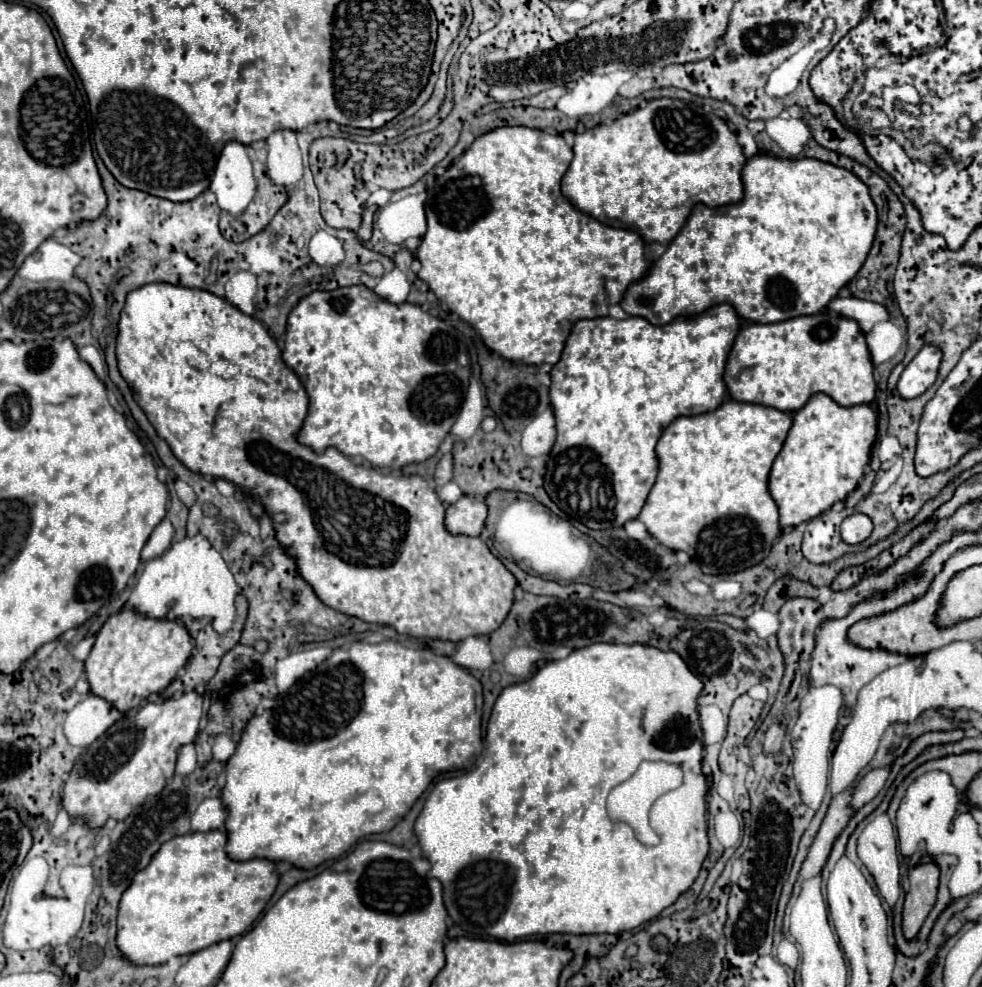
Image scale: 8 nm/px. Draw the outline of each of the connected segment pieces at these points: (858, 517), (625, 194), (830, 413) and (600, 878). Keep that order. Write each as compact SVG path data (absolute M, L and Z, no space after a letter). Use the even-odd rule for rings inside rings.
M855 513L847 519L843 519L843 523L841 523L841 537L849 545L859 545L859 543L867 541L871 537L871 531L873 531L871 519L861 513Z
M653 99L645 107L621 115L611 125L597 125L575 135L573 161L561 181L563 195L597 221L639 233L647 243L669 245L685 225L693 205L733 205L743 201L741 171L747 163L737 135L727 123L695 103L681 99Z
M817 393L809 399L809 403L793 415L793 427L785 439L781 453L777 455L771 475L769 475L769 493L779 507L781 527L795 527L805 523L819 513L831 509L837 501L847 499L853 493L865 473L865 467L871 459L871 449L877 439L877 413L871 405L853 405L841 407L829 395Z
M593 643L589 647L583 647L583 649L577 649L573 651L569 657L565 659L559 659L559 661L547 661L545 665L541 665L537 669L537 673L523 681L523 683L515 683L515 685L509 685L501 691L501 695L497 697L495 705L493 705L493 711L491 711L491 717L489 717L489 725L487 725L487 749L485 749L485 757L481 761L481 765L477 765L471 773L467 775L459 775L459 777L447 777L447 779L441 779L439 783L435 783L435 787L431 789L427 801L425 801L425 807L421 811L421 815L417 817L415 821L415 835L419 837L419 845L421 845L421 851L423 851L423 857L427 857L431 861L431 871L429 875L439 879L441 885L443 885L443 899L445 899L445 907L451 915L451 919L467 933L471 935L477 935L477 937L495 937L495 939L501 939L501 941L517 941L517 939L523 939L523 937L531 937L531 935L549 935L549 933L575 933L575 935L583 935L583 933L621 933L621 931L629 931L629 929L635 929L637 925L649 921L649 919L655 919L665 907L673 905L677 901L677 897L681 893L685 893L693 881L697 879L699 871L701 871L701 865L709 853L709 839L707 839L707 807L705 807L705 797L707 797L707 779L701 771L701 763L703 763L703 731L701 731L701 723L699 723L699 711L697 711L697 697L699 697L699 691L703 689L703 683L689 671L689 667L685 665L685 661L675 653L675 651L661 651L657 647L649 647L649 645L641 645L641 643L633 643L633 645L615 645L615 643ZM641 761L665 761L665 763L671 763L671 765L679 765L681 773L683 773L683 785L677 789L677 791L670 791L667 795L661 796L654 803L650 815L649 823L658 835L661 835L661 843L657 847L647 847L643 845L637 837L635 837L634 830L626 823L613 821L607 813L607 795L611 793L613 787L625 783L635 771L637 767L641 765Z

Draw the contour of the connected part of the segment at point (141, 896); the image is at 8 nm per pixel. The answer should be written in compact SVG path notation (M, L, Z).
M207 831L207 833L187 833L175 837L155 853L151 863L135 875L131 887L123 893L119 905L119 931L117 943L123 955L133 963L167 963L175 955L195 953L211 943L237 937L245 933L259 913L265 909L271 899L279 873L275 863L269 859L251 859L251 861L233 861L227 851L227 833L225 831Z

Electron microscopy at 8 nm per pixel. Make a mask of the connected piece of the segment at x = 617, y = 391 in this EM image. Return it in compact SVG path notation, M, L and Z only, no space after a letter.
M721 303L715 305L707 311L703 311L703 315L695 315L695 317L679 317L667 325L655 327L649 321L645 321L643 317L629 317L625 321L617 321L613 317L597 317L597 319L581 319L579 323L575 323L575 327L571 329L571 335L567 339L563 357L557 365L553 365L551 371L551 407L553 407L553 415L557 421L557 441L551 449L549 455L549 463L547 463L547 475L545 475L545 491L547 495L553 499L553 503L567 513L571 519L581 521L585 527L589 529L609 529L609 527L621 527L631 519L637 519L637 515L641 513L647 495L657 479L659 473L659 459L655 455L655 445L663 433L663 429L677 417L681 415L701 415L701 413L709 413L721 407L721 403L727 399L727 387L723 381L723 371L725 371L725 361L727 355L733 347L735 335L739 333L739 315L735 313L735 309L729 303Z

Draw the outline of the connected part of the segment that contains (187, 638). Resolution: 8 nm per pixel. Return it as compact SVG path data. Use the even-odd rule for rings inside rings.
M121 609L111 615L97 633L95 645L85 659L91 693L107 699L115 709L129 711L141 705L151 693L161 693L189 661L193 637L179 621L153 619L133 609Z

